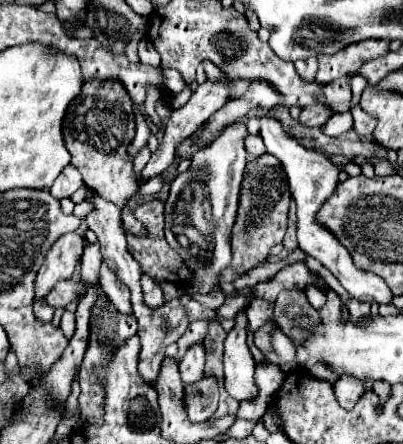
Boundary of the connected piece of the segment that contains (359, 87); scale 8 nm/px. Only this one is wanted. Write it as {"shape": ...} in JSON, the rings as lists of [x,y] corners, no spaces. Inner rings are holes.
{"shape":[[[357,74],[357,76],[351,78],[351,86],[353,86],[353,106],[355,106],[359,102],[361,92],[367,88],[367,80],[361,74]]]}

